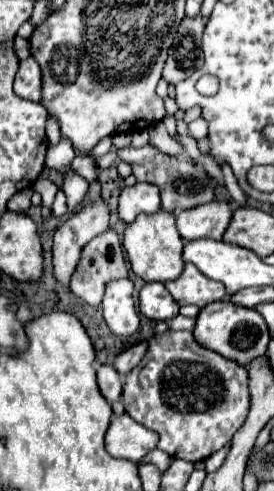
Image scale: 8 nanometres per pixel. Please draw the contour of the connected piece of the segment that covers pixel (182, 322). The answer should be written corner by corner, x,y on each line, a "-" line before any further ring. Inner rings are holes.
176,315
174,319
170,319
170,321
166,321
166,323
168,323
168,327
170,327
170,329
188,329
188,331
192,331
192,329
194,329
194,323
196,323
196,319

